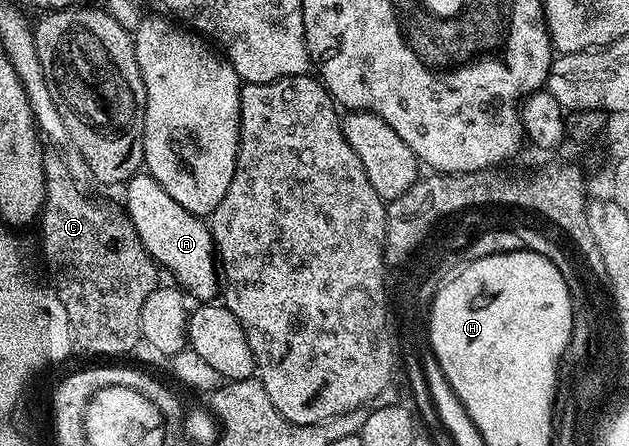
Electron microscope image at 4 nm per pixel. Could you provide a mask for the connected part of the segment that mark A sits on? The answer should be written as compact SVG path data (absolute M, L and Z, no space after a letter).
M136 173L127 180L127 208L125 214L131 220L141 245L164 272L171 271L176 284L195 301L211 301L221 287L221 275L217 270L215 242L211 240L211 228L200 216L181 209L152 175Z

